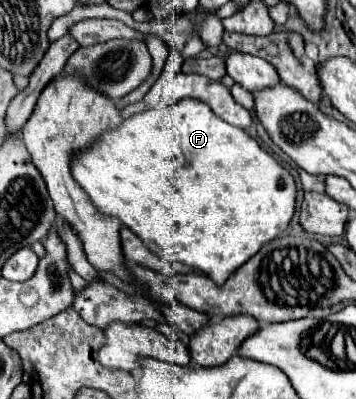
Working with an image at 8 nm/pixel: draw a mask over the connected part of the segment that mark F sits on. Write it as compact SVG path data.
M181 100L181 104L173 104L173 106L165 106L165 108L151 108L151 110L143 110L139 114L129 116L121 126L105 132L105 136L101 136L89 148L83 148L79 154L73 154L73 176L81 184L81 188L89 194L91 202L97 206L97 210L101 214L119 218L124 226L131 228L145 242L145 246L153 254L157 254L159 258L163 258L167 262L181 262L181 264L193 266L197 270L205 272L207 276L213 276L213 280L217 284L223 284L265 242L277 238L287 228L287 224L291 222L293 212L295 212L297 188L295 188L291 174L285 168L281 168L275 162L275 158L271 158L245 130L231 126L225 120L221 120L219 116L215 116L207 108L207 104L201 104L201 100Z

